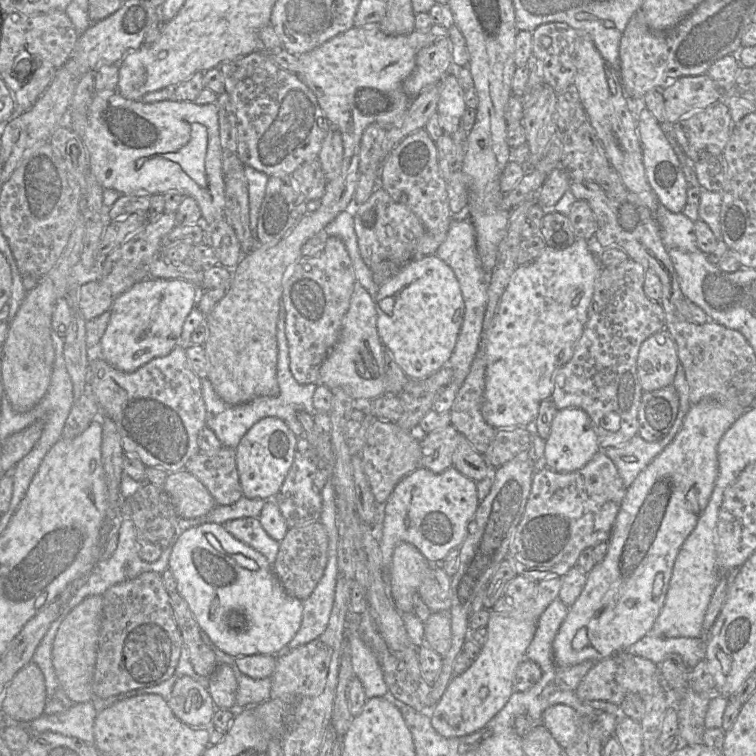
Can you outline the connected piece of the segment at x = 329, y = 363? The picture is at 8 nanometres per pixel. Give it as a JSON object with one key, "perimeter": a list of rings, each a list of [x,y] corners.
{"perimeter":[[[356,280],[349,309],[342,319],[339,339],[320,367],[318,384],[333,391],[343,390],[356,402],[367,403],[385,393],[384,357],[374,299]]]}

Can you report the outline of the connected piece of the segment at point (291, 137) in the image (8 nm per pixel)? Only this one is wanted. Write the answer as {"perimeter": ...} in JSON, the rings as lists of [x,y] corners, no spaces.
{"perimeter":[[[253,51],[248,55],[242,56],[234,61],[226,62],[219,66],[219,69],[223,75],[225,92],[227,92],[235,106],[235,114],[237,118],[237,130],[238,130],[238,145],[237,156],[239,160],[245,166],[251,166],[252,168],[265,173],[267,176],[290,176],[296,169],[305,163],[311,162],[318,158],[322,143],[328,133],[333,128],[329,119],[326,117],[324,111],[319,106],[318,100],[311,89],[303,83],[296,73],[284,70],[279,66],[272,63],[264,51]]]}

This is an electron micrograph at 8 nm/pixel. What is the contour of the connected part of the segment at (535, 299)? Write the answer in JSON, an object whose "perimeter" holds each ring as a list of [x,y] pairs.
{"perimeter":[[[577,238],[565,249],[546,245],[535,260],[515,269],[488,331],[485,390],[481,411],[489,425],[498,430],[513,431],[536,421],[540,404],[552,396],[556,373],[571,360],[582,337],[600,267],[602,266],[588,248],[587,240]]]}

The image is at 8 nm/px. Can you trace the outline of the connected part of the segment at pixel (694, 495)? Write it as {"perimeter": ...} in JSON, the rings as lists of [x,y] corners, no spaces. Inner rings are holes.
{"perimeter":[[[702,400],[691,405],[673,441],[626,489],[608,539],[607,553],[587,574],[581,594],[569,607],[553,641],[554,661],[558,666],[573,666],[584,661],[596,663],[626,651],[649,633],[663,608],[678,552],[697,525],[713,493],[719,474],[718,444],[725,432],[745,411],[745,408],[728,408],[713,400]],[[581,628],[587,629],[589,642],[587,646],[577,649],[573,646],[573,640]]]}

